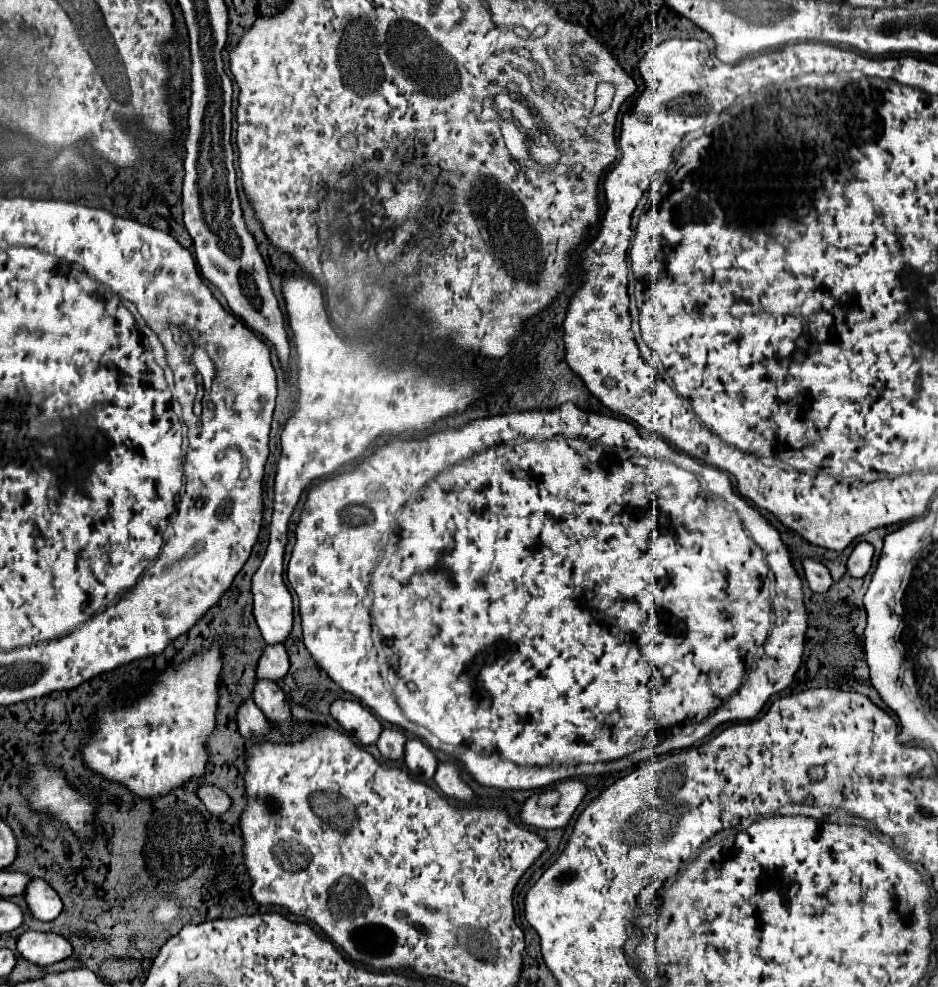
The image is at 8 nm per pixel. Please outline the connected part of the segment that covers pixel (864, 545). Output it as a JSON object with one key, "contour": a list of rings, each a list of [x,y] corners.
{"contour":[[[860,541],[848,559],[848,573],[852,577],[864,577],[872,567],[872,557],[874,547],[868,541]]]}

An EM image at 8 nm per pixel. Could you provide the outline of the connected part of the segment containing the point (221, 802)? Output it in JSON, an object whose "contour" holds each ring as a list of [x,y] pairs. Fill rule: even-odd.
{"contour":[[[202,785],[196,789],[196,795],[200,797],[200,801],[204,803],[204,807],[212,813],[212,815],[220,815],[224,813],[228,807],[230,807],[230,797],[218,789],[218,787],[212,787],[212,785]]]}

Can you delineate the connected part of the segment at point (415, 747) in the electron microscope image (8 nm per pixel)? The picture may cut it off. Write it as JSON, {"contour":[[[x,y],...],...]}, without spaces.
{"contour":[[[408,739],[404,747],[404,761],[412,775],[420,781],[430,781],[436,773],[436,757],[434,753],[420,741],[420,739]]]}

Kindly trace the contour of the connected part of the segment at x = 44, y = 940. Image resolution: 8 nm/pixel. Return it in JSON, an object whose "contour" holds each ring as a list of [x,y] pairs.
{"contour":[[[26,931],[16,941],[18,953],[34,965],[50,965],[72,955],[72,945],[56,933]]]}

